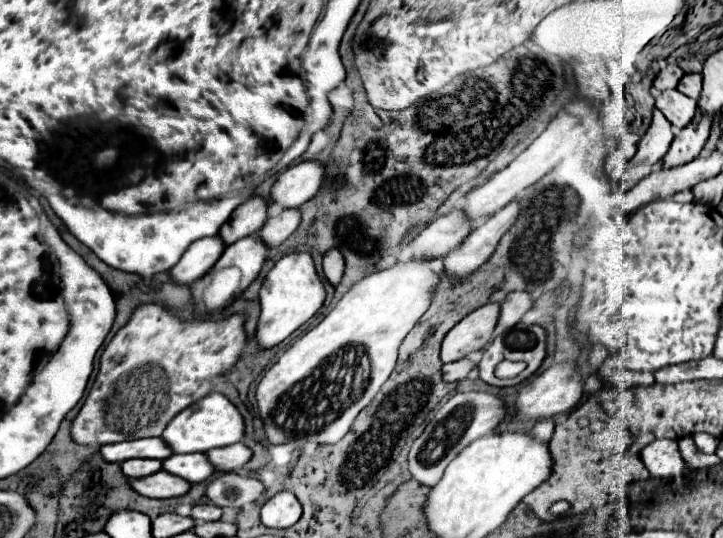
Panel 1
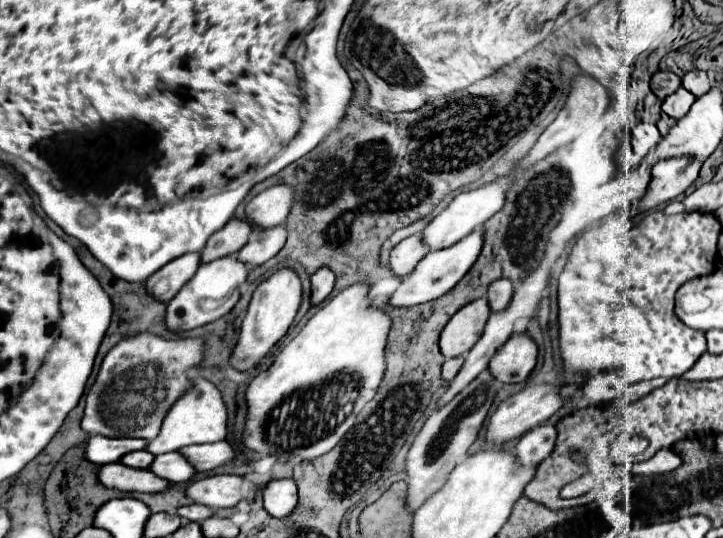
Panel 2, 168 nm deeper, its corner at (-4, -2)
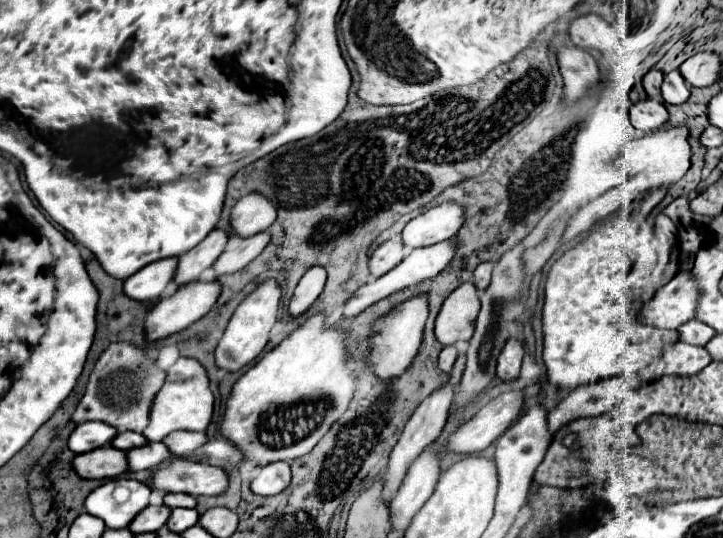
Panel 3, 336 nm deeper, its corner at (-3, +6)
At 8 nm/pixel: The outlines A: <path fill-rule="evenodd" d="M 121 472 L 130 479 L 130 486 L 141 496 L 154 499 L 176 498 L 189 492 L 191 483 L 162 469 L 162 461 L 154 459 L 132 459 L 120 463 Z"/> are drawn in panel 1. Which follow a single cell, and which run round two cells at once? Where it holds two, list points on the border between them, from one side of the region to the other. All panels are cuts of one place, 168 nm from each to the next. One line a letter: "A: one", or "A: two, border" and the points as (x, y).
A: two, border (161, 469), (145, 476), (130, 481)

